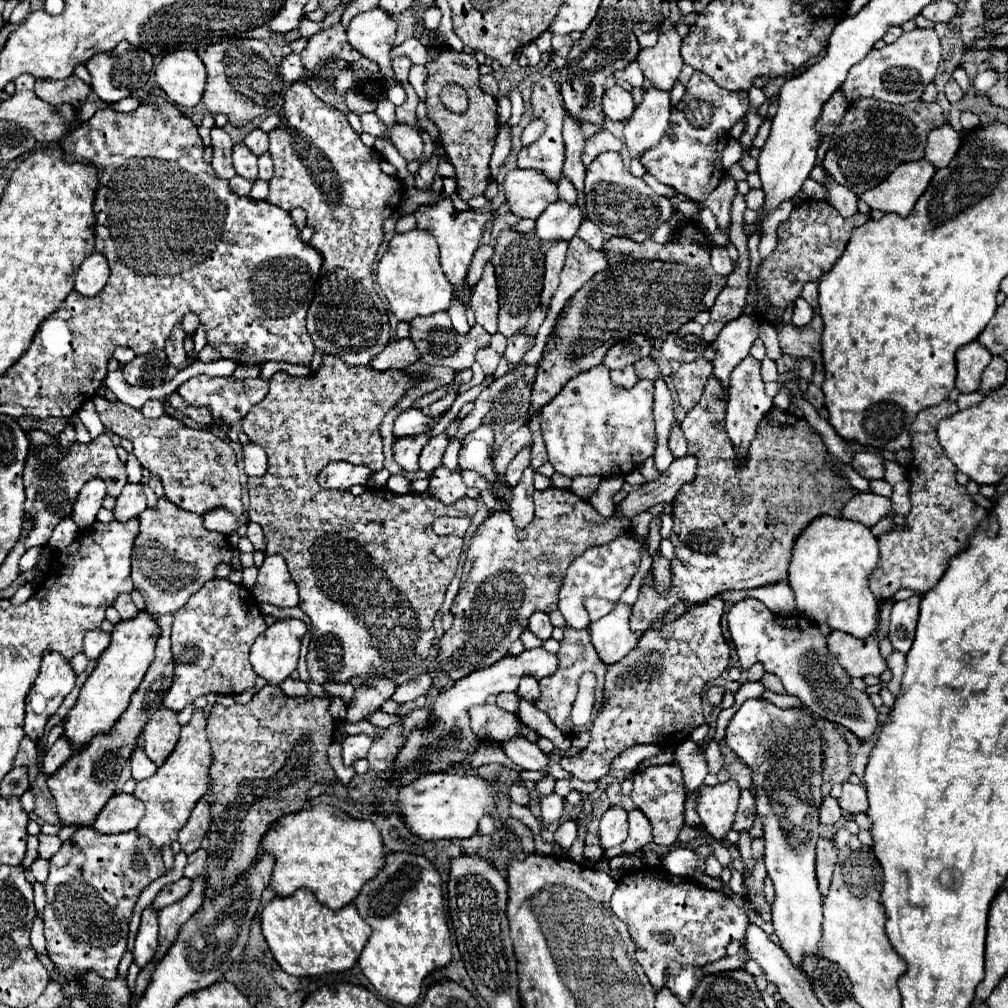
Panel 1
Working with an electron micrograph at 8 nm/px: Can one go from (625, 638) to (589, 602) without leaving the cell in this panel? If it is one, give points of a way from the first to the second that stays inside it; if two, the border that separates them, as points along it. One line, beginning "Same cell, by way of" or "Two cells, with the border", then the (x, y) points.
Two cells, with the border (591, 622), (596, 622), (596, 620), (600, 620), (600, 618), (609, 614), (614, 609), (614, 606), (616, 606), (616, 603)

